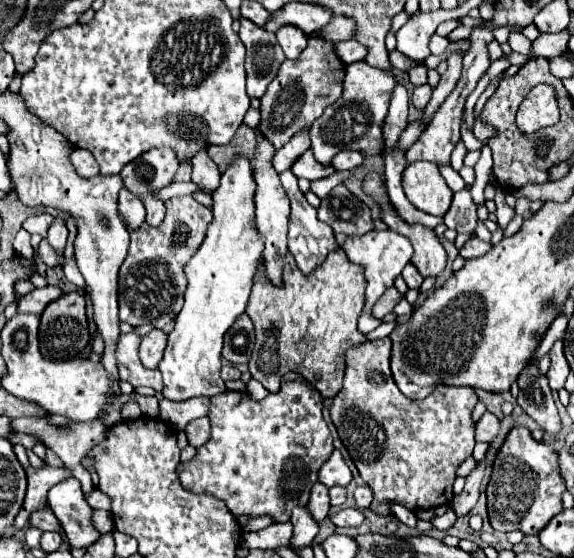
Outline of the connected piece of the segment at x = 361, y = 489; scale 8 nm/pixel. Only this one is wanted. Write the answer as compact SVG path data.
M358 486L354 490L354 500L356 500L358 508L368 508L372 504L372 490L368 486Z

